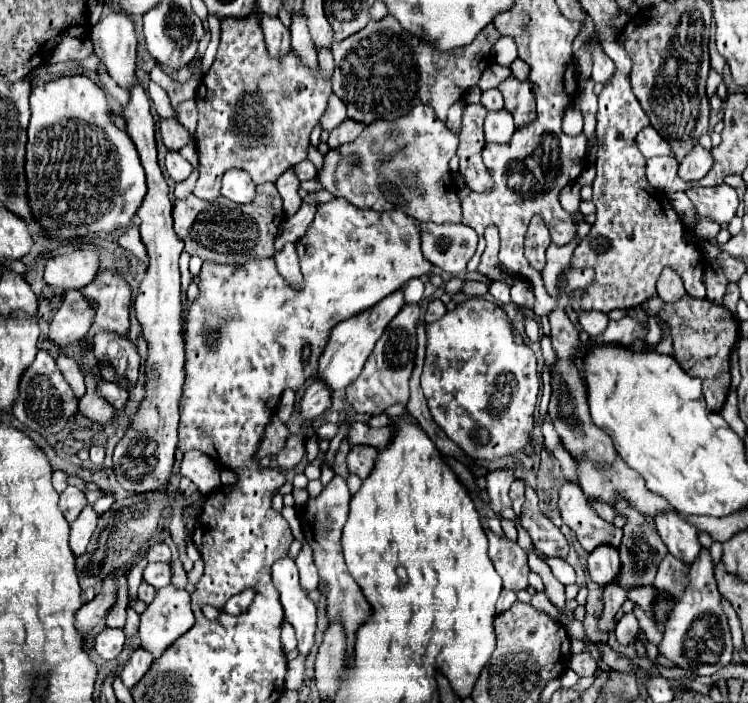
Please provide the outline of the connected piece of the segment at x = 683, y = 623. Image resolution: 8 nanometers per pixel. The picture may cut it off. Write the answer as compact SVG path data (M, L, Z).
M702 550L702 556L694 562L694 566L690 566L690 582L682 598L674 604L674 612L670 612L670 618L664 626L664 638L658 644L658 652L672 660L674 666L704 676L710 676L718 668L724 668L732 662L732 636L726 614L720 608L720 592L716 588L708 550Z

